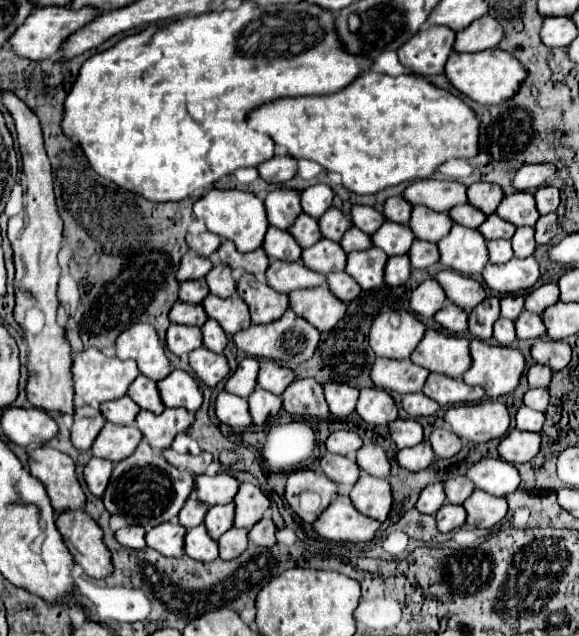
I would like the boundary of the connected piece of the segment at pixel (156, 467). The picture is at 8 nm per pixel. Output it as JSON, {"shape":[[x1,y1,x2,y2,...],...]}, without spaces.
{"shape":[[141,443,133,455,117,463,103,495,103,503,111,515,121,515,129,525,141,525,147,531,159,523,173,521,181,507,185,505,193,489,193,477,165,461,165,457,151,449,151,445]]}

